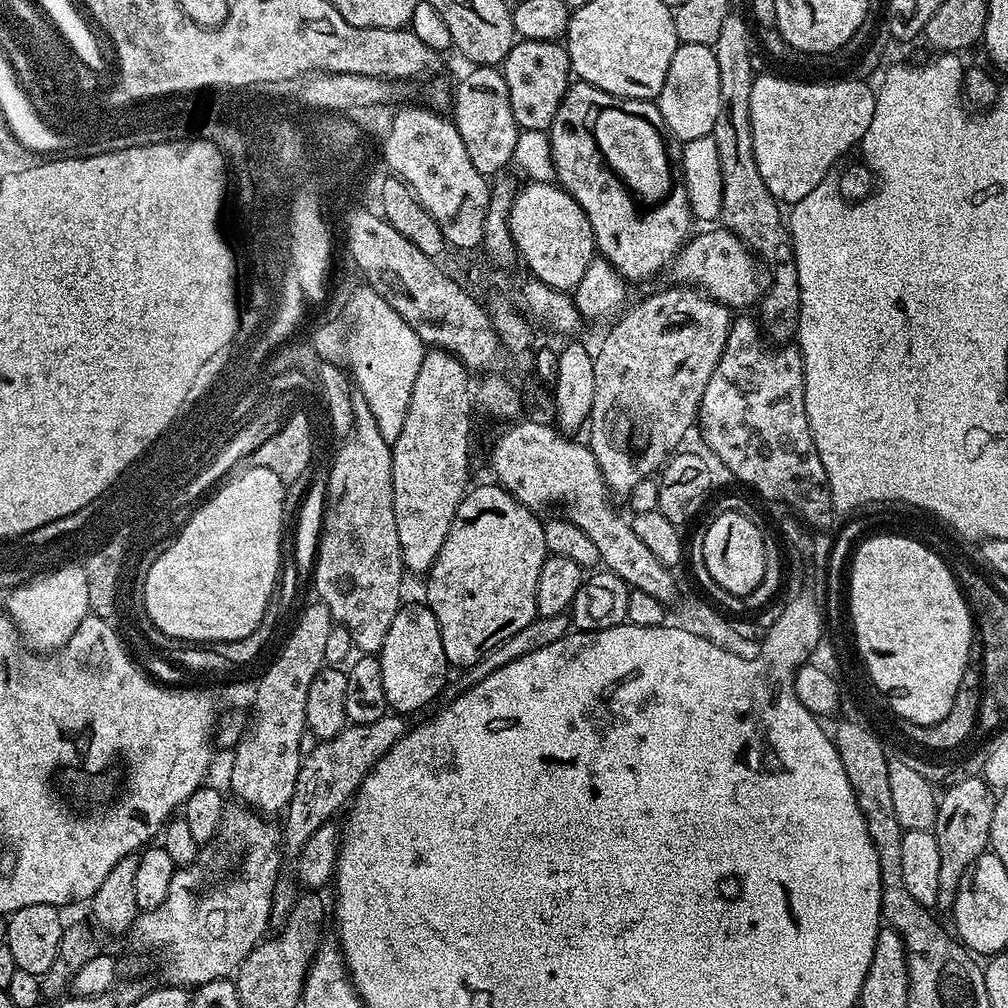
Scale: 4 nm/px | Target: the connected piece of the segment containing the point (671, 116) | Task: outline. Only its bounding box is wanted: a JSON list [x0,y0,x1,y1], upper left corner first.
[658,45,718,142]

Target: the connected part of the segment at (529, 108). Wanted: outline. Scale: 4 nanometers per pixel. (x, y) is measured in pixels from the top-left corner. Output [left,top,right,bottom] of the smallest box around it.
[502,40,570,129]

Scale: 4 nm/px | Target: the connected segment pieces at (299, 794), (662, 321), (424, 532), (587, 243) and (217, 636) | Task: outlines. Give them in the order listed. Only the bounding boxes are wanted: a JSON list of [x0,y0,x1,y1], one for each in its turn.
[[282,714,406,858],[590,286,734,465],[391,348,474,574],[508,180,597,293],[146,466,286,646]]

